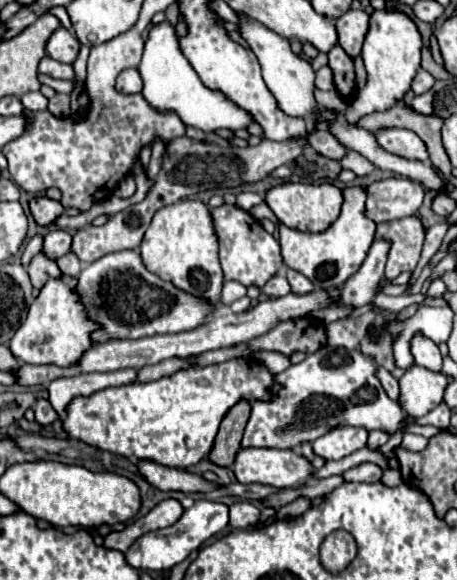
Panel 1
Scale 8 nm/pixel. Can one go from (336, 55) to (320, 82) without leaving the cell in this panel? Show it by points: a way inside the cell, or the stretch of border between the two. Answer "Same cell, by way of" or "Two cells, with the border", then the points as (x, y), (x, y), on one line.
Two cells, with the border (329, 65), (329, 67), (331, 67), (331, 69), (333, 70), (336, 89)

